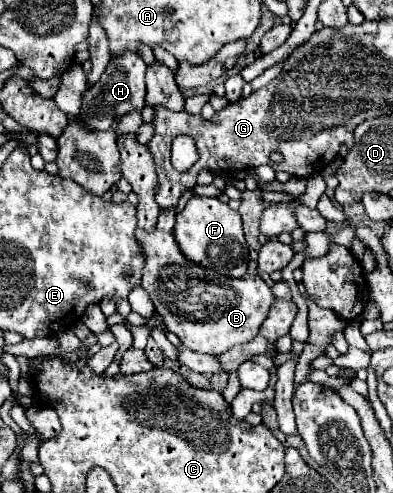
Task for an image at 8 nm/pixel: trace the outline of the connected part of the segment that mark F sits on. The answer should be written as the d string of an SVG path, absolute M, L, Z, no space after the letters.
M193 196L187 206L177 214L173 234L187 260L203 268L213 268L219 274L227 274L231 278L241 278L247 272L249 248L243 238L241 216L237 210L229 208L229 204L223 204L219 198Z

